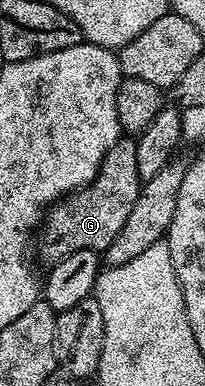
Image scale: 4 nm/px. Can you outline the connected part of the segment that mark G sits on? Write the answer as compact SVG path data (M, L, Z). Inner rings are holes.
M120 137L113 145L113 149L109 149L109 153L105 153L103 164L95 180L82 187L80 191L72 191L70 195L60 199L46 212L41 223L43 240L40 243L38 240L37 255L39 251L40 257L47 262L47 265L54 265L69 253L77 253L78 251L106 252L107 247L113 245L113 237L117 237L117 233L121 233L121 229L125 229L125 221L129 221L129 212L133 210L133 205L137 205L140 186L135 139Z

